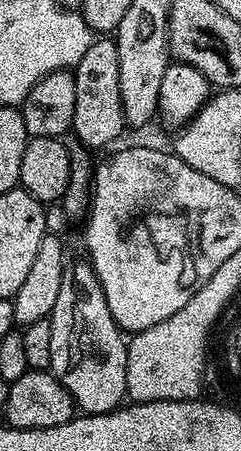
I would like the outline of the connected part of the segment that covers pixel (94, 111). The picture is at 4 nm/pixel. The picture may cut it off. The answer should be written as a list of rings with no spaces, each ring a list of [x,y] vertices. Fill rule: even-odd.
[[[95,38],[88,46],[84,58],[73,69],[76,82],[76,114],[72,136],[87,150],[109,149],[114,139],[121,134],[126,124],[126,115],[120,102],[120,58],[118,46],[113,39]]]

